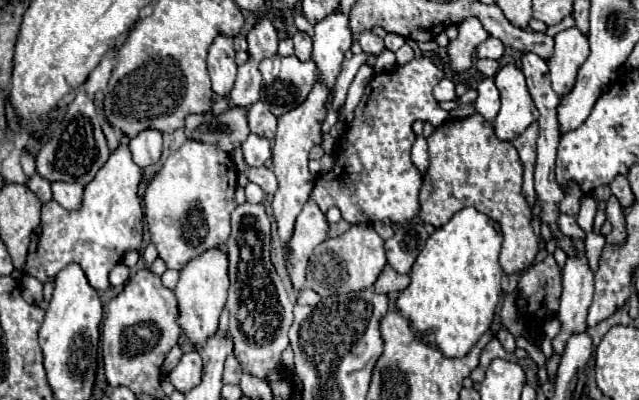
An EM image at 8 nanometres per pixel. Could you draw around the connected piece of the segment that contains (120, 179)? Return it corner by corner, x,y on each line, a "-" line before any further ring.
119,143
119,147
111,151
105,165
97,171
93,181
89,181
85,185
83,201
81,201
79,211
61,209
55,201
47,201
43,205
41,225
39,225
39,233
37,233
39,243
33,243
33,247
31,247
29,259
25,263
27,273
37,277
41,283
45,283
47,279
55,279
55,275
65,265
75,261
75,263
81,265
81,269
85,271
89,283
97,291
109,289
109,279
107,279
109,271
121,261
121,257
127,251
141,251
141,241
143,241
143,209
141,209
141,197
139,197
141,181
143,181
143,169
133,161
133,155
131,155
129,147
125,143

